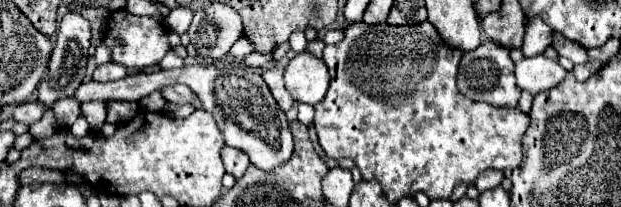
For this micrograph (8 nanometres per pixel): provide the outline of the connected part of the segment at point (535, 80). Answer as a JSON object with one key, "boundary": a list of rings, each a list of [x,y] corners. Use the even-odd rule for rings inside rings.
{"boundary":[[[544,54],[534,58],[524,58],[522,62],[516,64],[518,86],[522,90],[528,90],[532,96],[556,88],[556,84],[562,84],[566,74],[568,72],[558,62],[548,60]]]}

